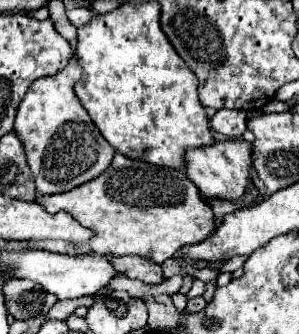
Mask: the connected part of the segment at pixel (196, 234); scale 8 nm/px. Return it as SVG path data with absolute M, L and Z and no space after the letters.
M120 153L114 155L108 171L96 179L68 193L36 197L36 203L40 203L44 211L50 211L50 215L66 211L82 227L94 231L94 239L88 243L90 251L82 251L80 243L72 243L78 255L138 255L152 263L162 263L174 257L180 247L200 243L216 229L212 209L200 197L198 187L190 179L182 179L180 169L154 167Z

